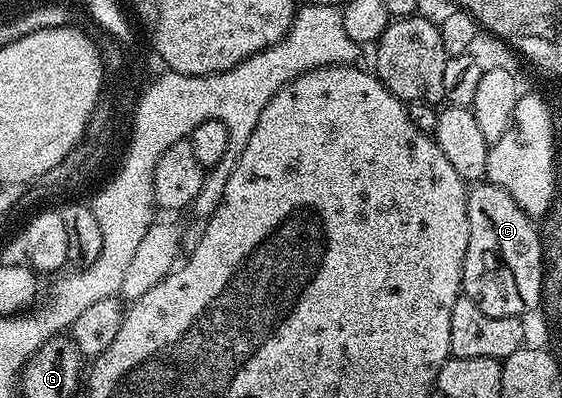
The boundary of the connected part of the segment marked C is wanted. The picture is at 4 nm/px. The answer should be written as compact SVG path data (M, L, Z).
M489 182L475 183L473 187L469 189L466 197L466 205L468 206L468 218L470 219L470 237L468 238L468 250L466 251L466 258L464 260L464 266L462 267L462 292L464 295L472 302L476 302L476 306L480 306L480 310L484 310L484 314L492 314L492 318L508 318L509 316L523 318L530 312L539 311L542 303L542 276L544 267L541 234L535 217L527 214L525 210L506 193L506 190L502 185Z

